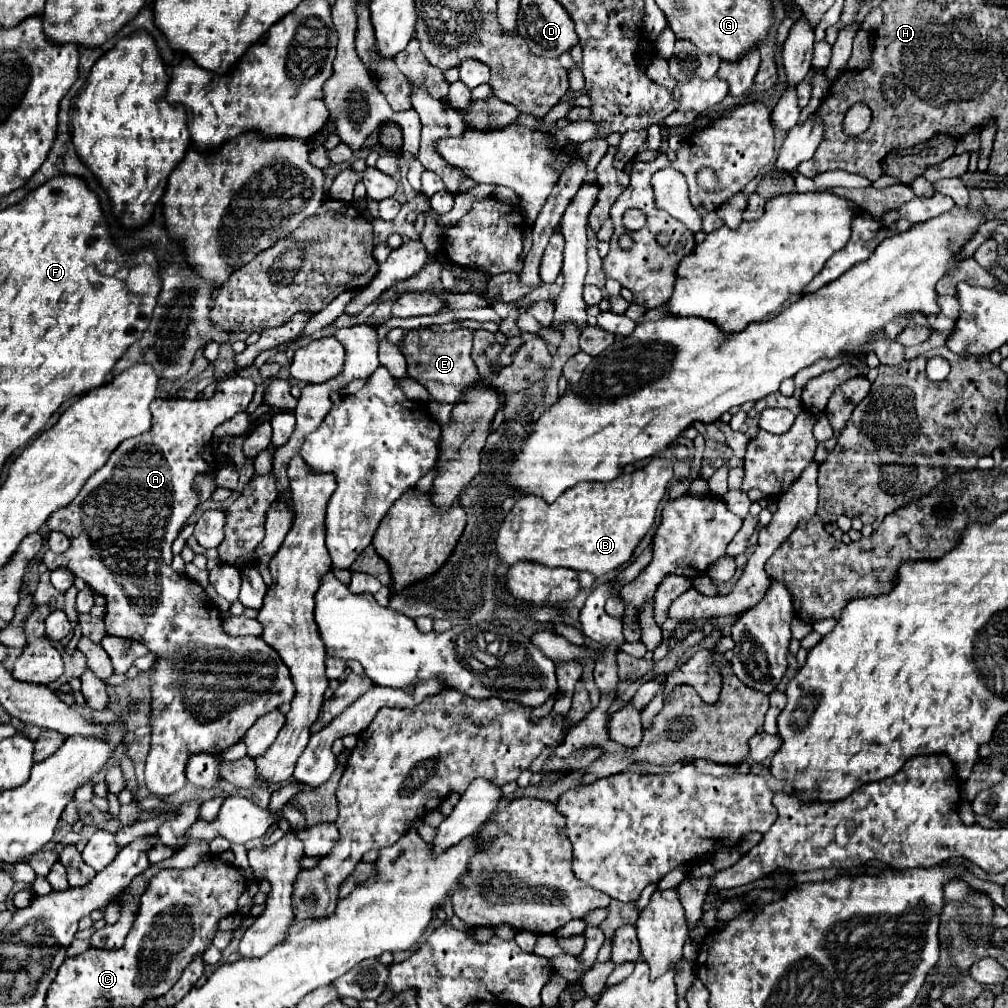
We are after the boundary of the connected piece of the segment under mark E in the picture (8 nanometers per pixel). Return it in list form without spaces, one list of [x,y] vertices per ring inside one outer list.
[[[431,328],[409,330],[403,340],[403,354],[409,362],[409,376],[427,388],[433,398],[441,398],[441,402],[455,404],[469,386],[479,380],[479,372],[471,360],[471,330],[451,330],[451,332],[435,332]]]

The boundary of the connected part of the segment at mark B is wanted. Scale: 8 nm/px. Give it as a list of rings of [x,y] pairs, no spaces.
[[[653,458],[645,468],[635,470],[633,474],[621,474],[607,484],[575,484],[573,488],[563,492],[553,504],[547,504],[539,496],[525,494],[515,502],[515,506],[509,510],[509,514],[501,524],[497,536],[497,556],[507,566],[519,560],[535,560],[551,568],[565,566],[577,572],[589,572],[595,578],[611,570],[617,570],[631,558],[633,550],[655,522],[657,506],[667,494],[671,478],[673,478],[673,462],[669,458]]]

